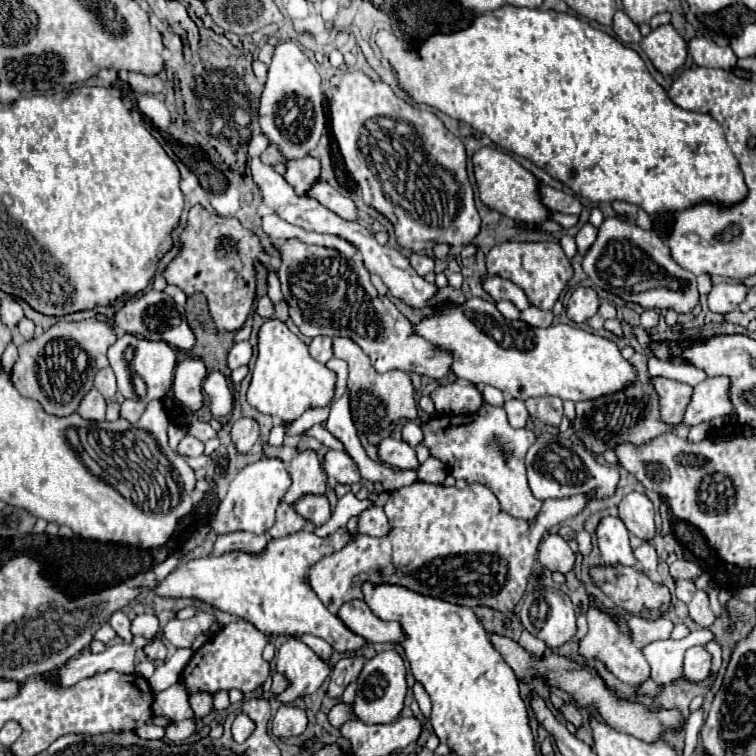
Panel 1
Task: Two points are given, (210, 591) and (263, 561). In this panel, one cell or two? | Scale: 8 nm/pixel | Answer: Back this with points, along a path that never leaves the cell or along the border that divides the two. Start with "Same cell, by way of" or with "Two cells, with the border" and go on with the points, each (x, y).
Same cell, by way of (239, 580)

